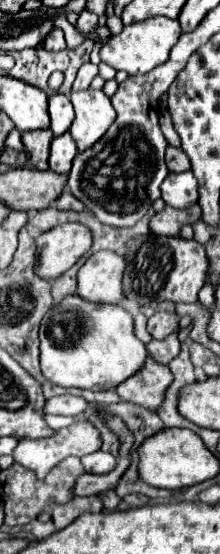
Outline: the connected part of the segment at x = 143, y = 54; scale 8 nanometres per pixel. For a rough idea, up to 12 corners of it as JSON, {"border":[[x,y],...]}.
{"border":[[152,17],[104,41],[100,59],[142,75],[162,65],[178,21]]}

